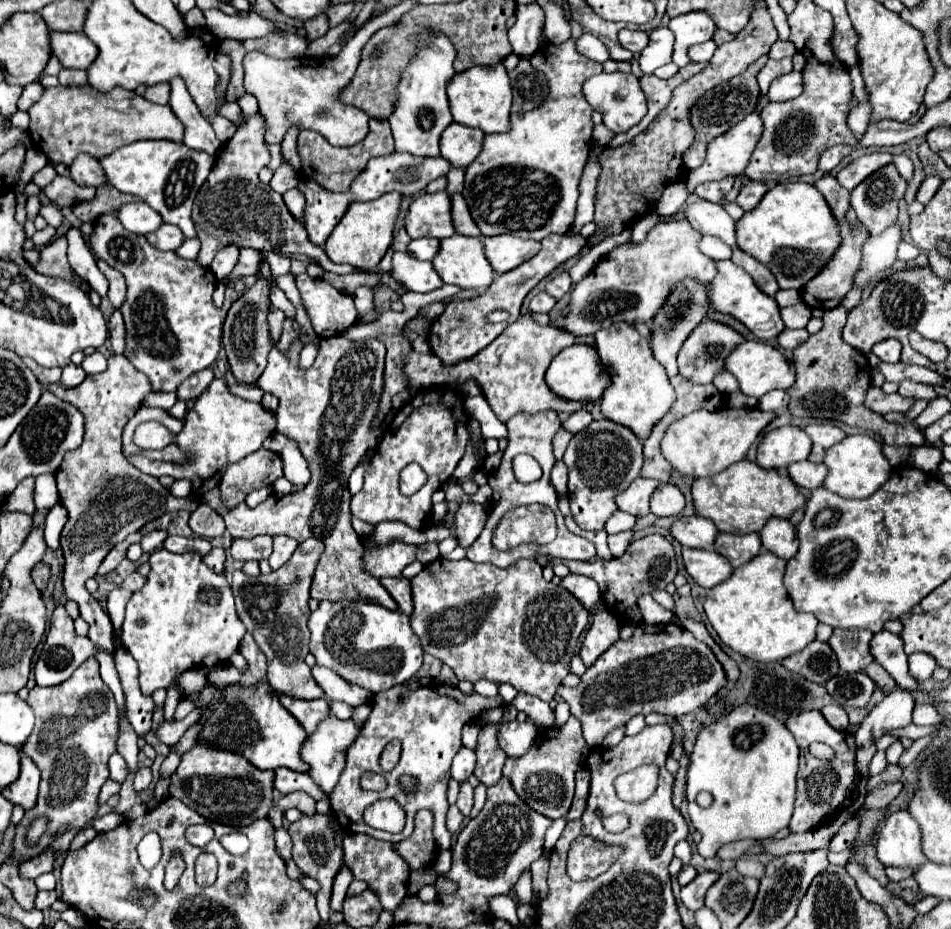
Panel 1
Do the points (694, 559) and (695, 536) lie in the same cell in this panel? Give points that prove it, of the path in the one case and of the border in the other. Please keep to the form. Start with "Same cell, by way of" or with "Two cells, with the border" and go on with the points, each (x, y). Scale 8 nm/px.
Two cells, with the border (683, 547), (701, 550), (714, 549)

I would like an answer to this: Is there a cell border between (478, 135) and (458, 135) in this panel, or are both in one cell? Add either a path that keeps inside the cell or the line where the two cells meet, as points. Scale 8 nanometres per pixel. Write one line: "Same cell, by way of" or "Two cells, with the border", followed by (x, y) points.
Same cell, by way of (468, 132)

